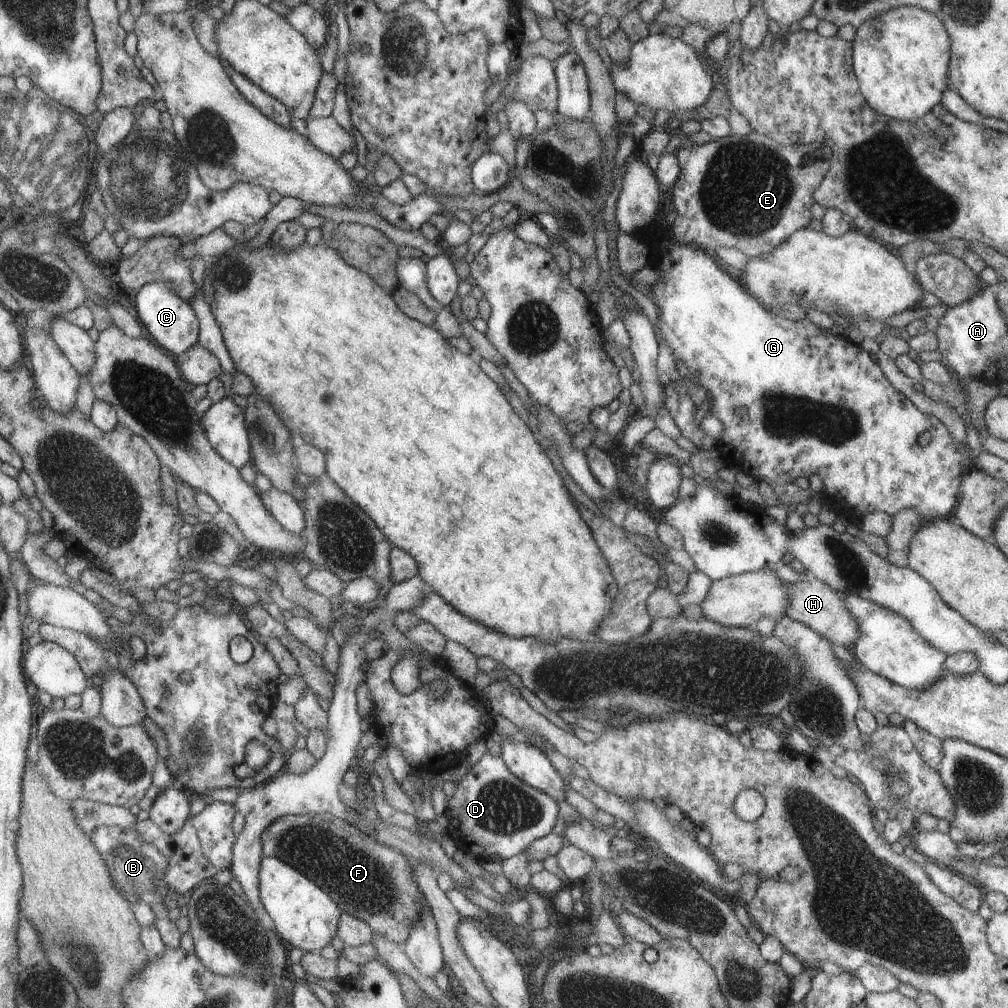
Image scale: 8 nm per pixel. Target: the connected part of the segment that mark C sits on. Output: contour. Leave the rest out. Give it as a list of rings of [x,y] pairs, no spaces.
[[[155,280],[141,286],[135,294],[134,308],[135,315],[147,330],[147,334],[173,358],[187,348],[198,345],[199,320],[195,312],[189,308],[189,304],[179,298],[177,290],[172,287],[169,280]]]

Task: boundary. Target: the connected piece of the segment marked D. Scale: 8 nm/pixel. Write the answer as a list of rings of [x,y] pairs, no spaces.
[[[485,752],[457,782],[455,792],[447,796],[448,835],[455,846],[471,852],[477,859],[504,859],[523,853],[535,840],[552,832],[558,817],[558,806],[545,792],[539,792],[515,778],[500,756]]]

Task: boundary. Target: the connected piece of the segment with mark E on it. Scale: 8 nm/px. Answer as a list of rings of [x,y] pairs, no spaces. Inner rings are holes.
[[[750,132],[744,136],[729,134],[721,139],[696,146],[690,144],[675,151],[679,164],[679,178],[673,184],[673,203],[677,212],[675,224],[671,227],[671,240],[679,244],[692,244],[705,248],[707,253],[719,247],[733,247],[745,257],[765,256],[773,252],[777,244],[787,240],[793,232],[807,228],[812,216],[810,208],[815,188],[830,170],[830,160],[809,160],[804,154],[805,144],[777,144],[769,136]]]

